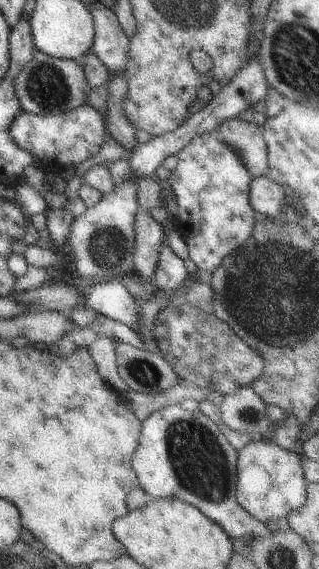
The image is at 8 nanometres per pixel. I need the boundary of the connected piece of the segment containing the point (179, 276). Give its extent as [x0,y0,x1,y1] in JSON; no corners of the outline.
[151,244,187,291]

